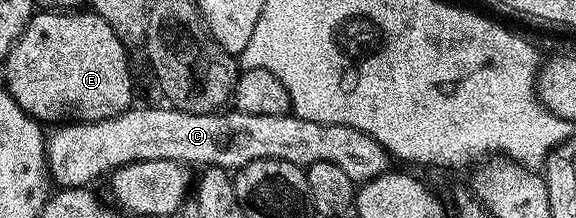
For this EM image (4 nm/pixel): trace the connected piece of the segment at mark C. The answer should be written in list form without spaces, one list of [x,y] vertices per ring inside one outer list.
[[[127,108],[122,114],[105,120],[89,120],[66,124],[57,132],[49,131],[46,136],[46,163],[48,174],[57,180],[60,188],[87,188],[95,185],[99,176],[107,177],[116,169],[128,163],[146,162],[148,159],[176,160],[189,166],[215,166],[229,170],[245,168],[255,160],[274,158],[291,164],[307,166],[314,162],[334,162],[356,185],[365,184],[367,180],[378,178],[389,171],[390,157],[387,150],[374,138],[362,134],[348,126],[334,126],[322,122],[310,122],[298,118],[295,114],[271,116],[270,114],[246,114],[235,110],[221,110],[210,114],[190,114],[179,112],[177,108]]]

